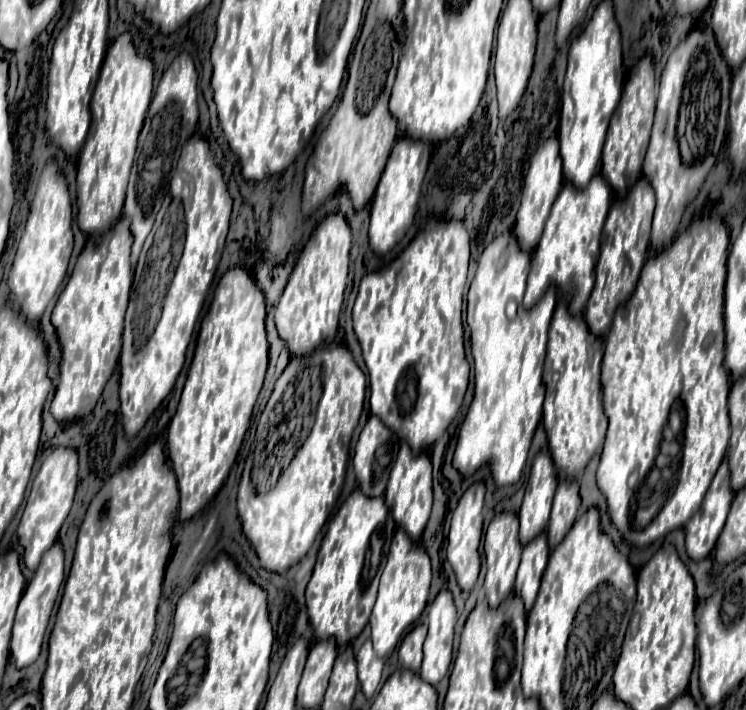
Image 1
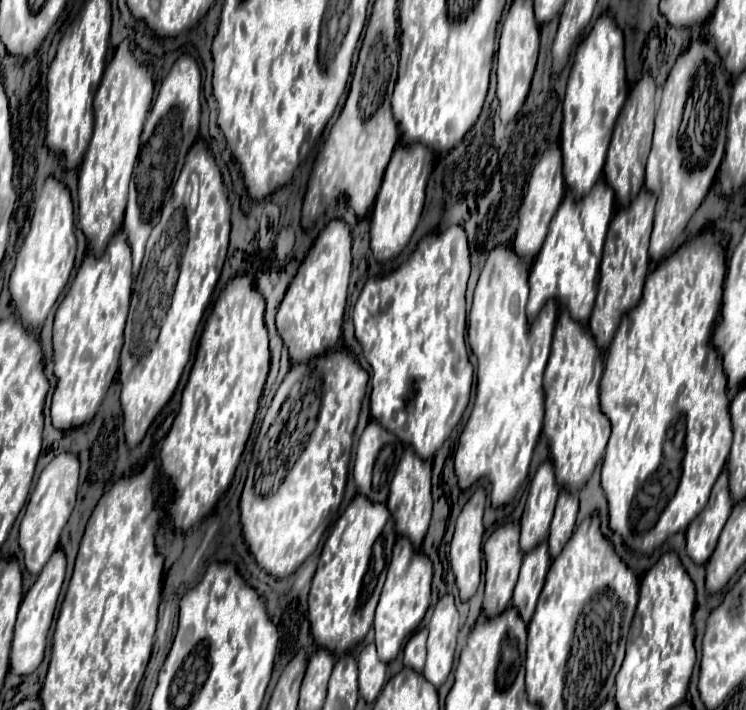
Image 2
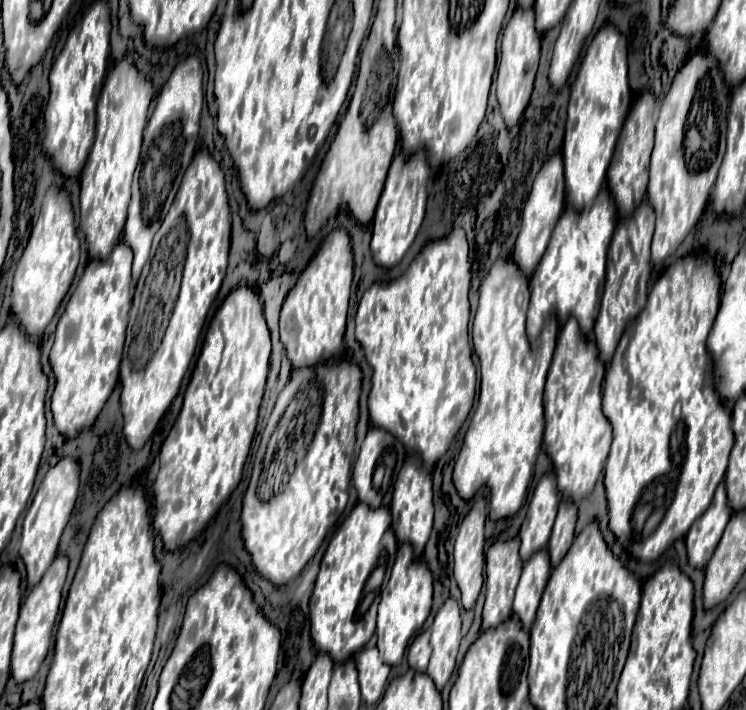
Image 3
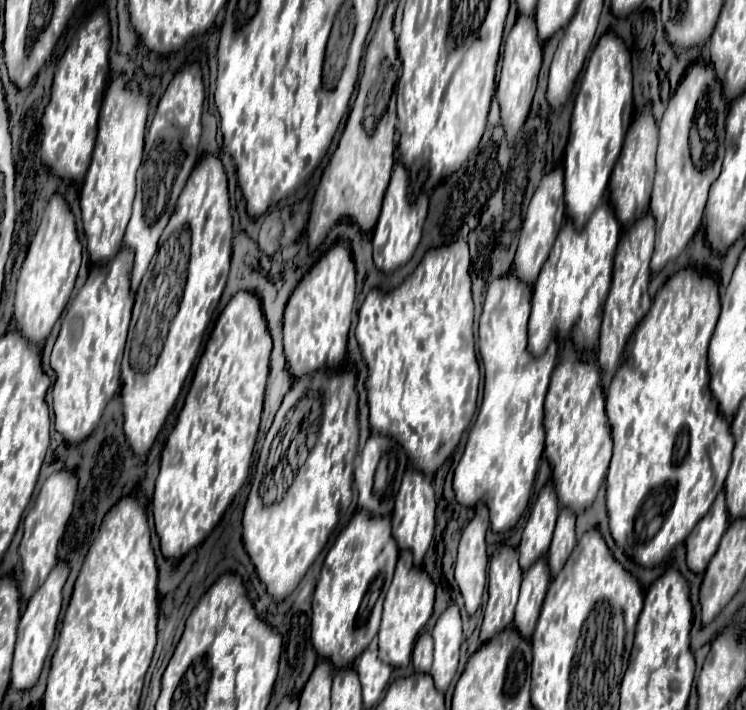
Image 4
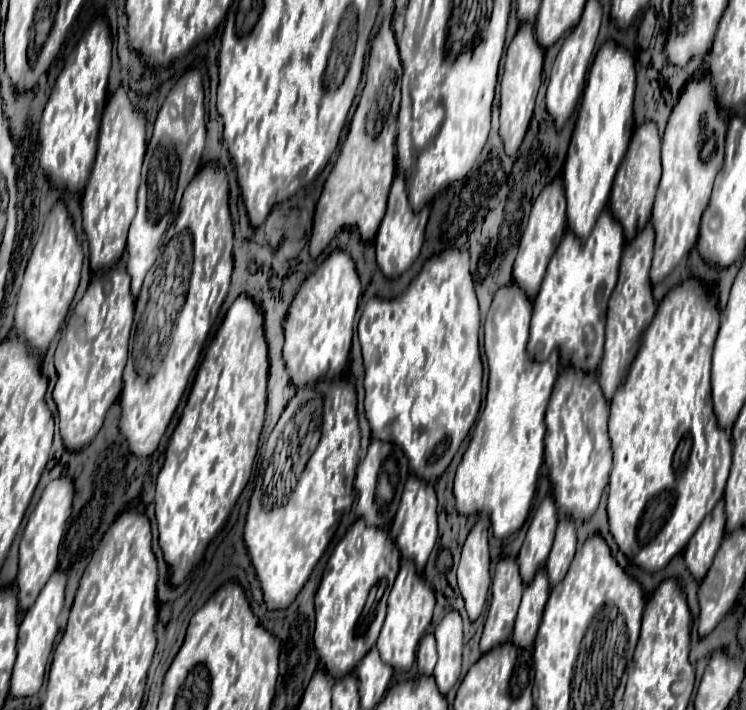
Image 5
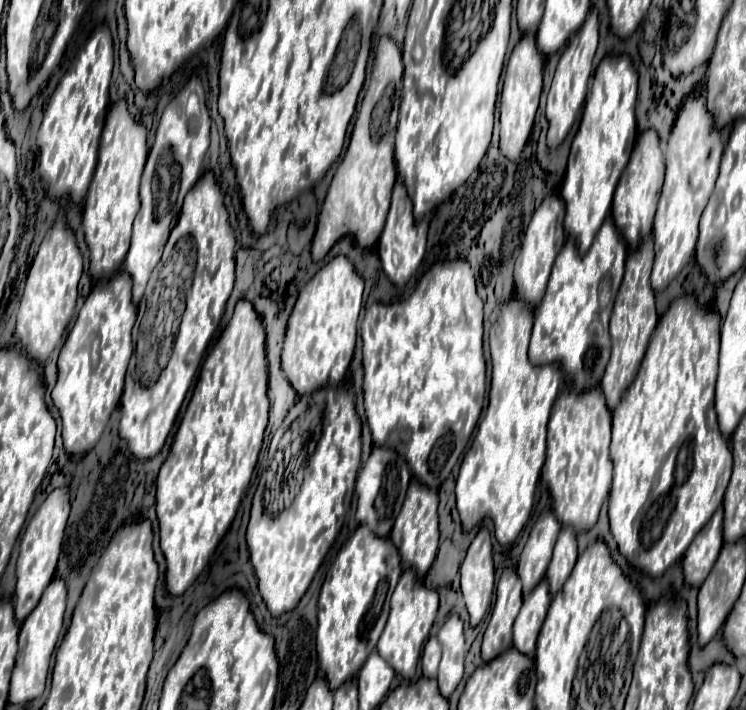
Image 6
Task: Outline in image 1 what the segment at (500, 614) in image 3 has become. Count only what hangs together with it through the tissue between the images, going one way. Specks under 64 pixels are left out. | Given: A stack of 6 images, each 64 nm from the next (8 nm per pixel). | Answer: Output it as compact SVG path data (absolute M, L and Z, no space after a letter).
M514 512L494 514L484 536L484 554L486 554L486 568L488 568L484 588L486 588L486 600L492 608L496 608L502 602L502 598L506 598L514 590L514 578L520 564L520 552L522 552L522 544L518 540L518 516Z

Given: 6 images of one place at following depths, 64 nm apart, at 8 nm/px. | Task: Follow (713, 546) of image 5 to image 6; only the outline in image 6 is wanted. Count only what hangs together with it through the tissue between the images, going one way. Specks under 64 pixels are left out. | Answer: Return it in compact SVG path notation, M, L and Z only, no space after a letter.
M718 508L714 516L708 520L708 524L694 536L692 544L684 554L682 568L684 578L690 586L700 586L706 580L722 544L722 508Z

